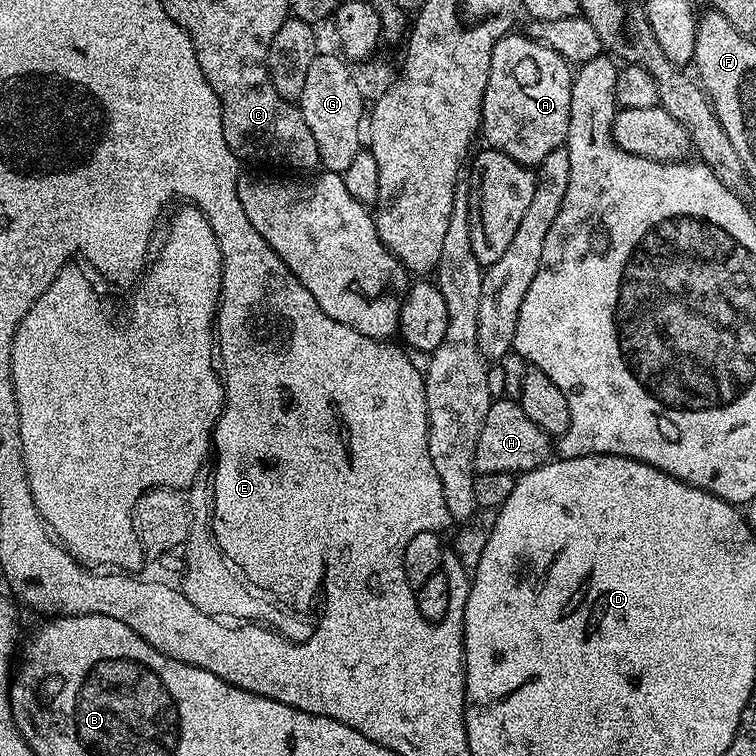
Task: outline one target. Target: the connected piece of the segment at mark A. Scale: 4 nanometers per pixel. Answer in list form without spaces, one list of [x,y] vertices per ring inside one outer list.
[[[509,34],[503,36],[502,39],[496,43],[494,50],[490,54],[490,78],[486,82],[486,94],[480,107],[482,136],[488,139],[487,143],[491,145],[491,147],[497,148],[502,154],[510,154],[510,158],[514,158],[519,164],[539,166],[546,158],[546,154],[550,154],[555,148],[561,147],[568,139],[568,123],[570,122],[570,110],[572,109],[572,78],[574,68],[573,65],[562,58],[562,54],[550,50],[550,46],[539,44],[537,40],[530,39],[526,34],[516,35],[517,34]]]

